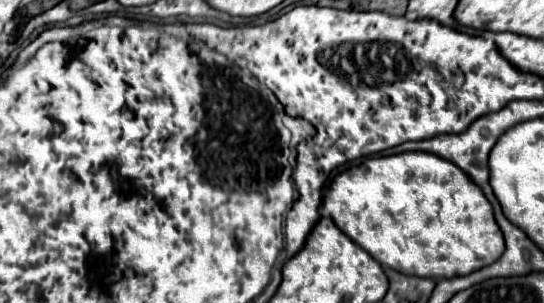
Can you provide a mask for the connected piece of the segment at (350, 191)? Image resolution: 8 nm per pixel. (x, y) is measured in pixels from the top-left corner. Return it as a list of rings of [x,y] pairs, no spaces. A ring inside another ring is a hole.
[[[406,151],[406,153],[398,153],[398,155],[390,155],[390,157],[374,157],[364,161],[362,165],[356,165],[344,173],[340,173],[332,185],[330,191],[324,197],[322,203],[322,215],[328,215],[336,227],[340,227],[340,231],[344,231],[348,237],[352,237],[352,241],[356,245],[360,245],[364,251],[368,251],[378,263],[392,267],[400,273],[412,273],[416,277],[432,277],[432,279],[444,279],[444,277],[456,277],[456,275],[468,275],[476,269],[482,269],[486,265],[490,265],[492,261],[496,261],[502,253],[504,253],[504,237],[502,231],[494,219],[494,211],[490,201],[486,199],[486,195],[482,193],[482,189],[452,161],[446,161],[434,153],[426,153],[426,151]]]

